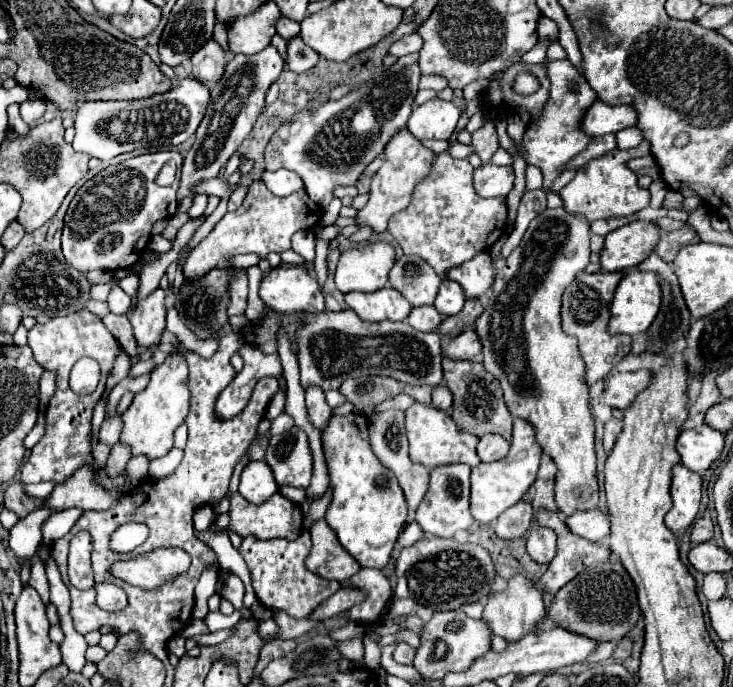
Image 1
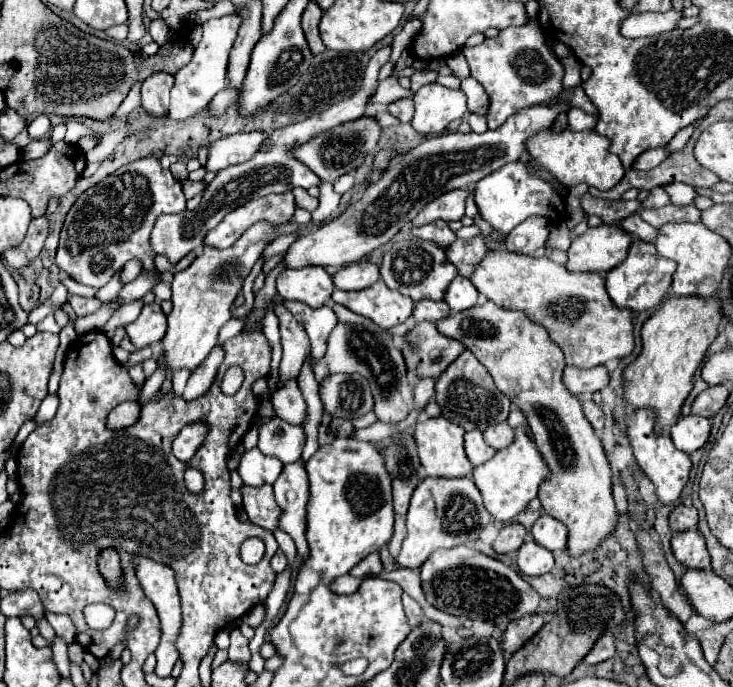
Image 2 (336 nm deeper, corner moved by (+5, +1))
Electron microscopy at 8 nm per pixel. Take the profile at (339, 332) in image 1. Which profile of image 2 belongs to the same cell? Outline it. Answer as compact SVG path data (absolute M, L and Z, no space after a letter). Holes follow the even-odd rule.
M299 301L285 303L285 307L295 315L295 319L299 323L303 323L303 327L311 339L313 359L315 361L321 359L325 355L325 349L327 349L327 337L333 331L335 321L337 321L333 309L329 305L323 305L319 309L311 309L309 305L299 303Z

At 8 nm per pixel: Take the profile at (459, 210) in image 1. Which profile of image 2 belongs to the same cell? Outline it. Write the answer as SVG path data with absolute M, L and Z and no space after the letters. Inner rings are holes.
M457 189L457 191L449 191L437 199L433 199L433 203L427 203L419 215L413 219L413 225L425 225L431 223L435 219L443 219L443 221L459 221L465 215L465 199L467 199L469 191L467 189Z

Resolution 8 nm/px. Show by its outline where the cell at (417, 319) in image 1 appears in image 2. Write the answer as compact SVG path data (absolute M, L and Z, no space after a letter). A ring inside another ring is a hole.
M423 299L415 303L413 309L413 319L415 321L439 321L443 317L447 317L451 313L449 305L445 301L431 301L431 299Z

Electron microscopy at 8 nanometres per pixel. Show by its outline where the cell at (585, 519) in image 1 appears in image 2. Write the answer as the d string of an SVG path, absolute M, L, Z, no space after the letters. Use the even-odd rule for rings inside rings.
M541 515L531 527L531 535L541 547L549 551L563 551L567 547L567 529L551 515Z

